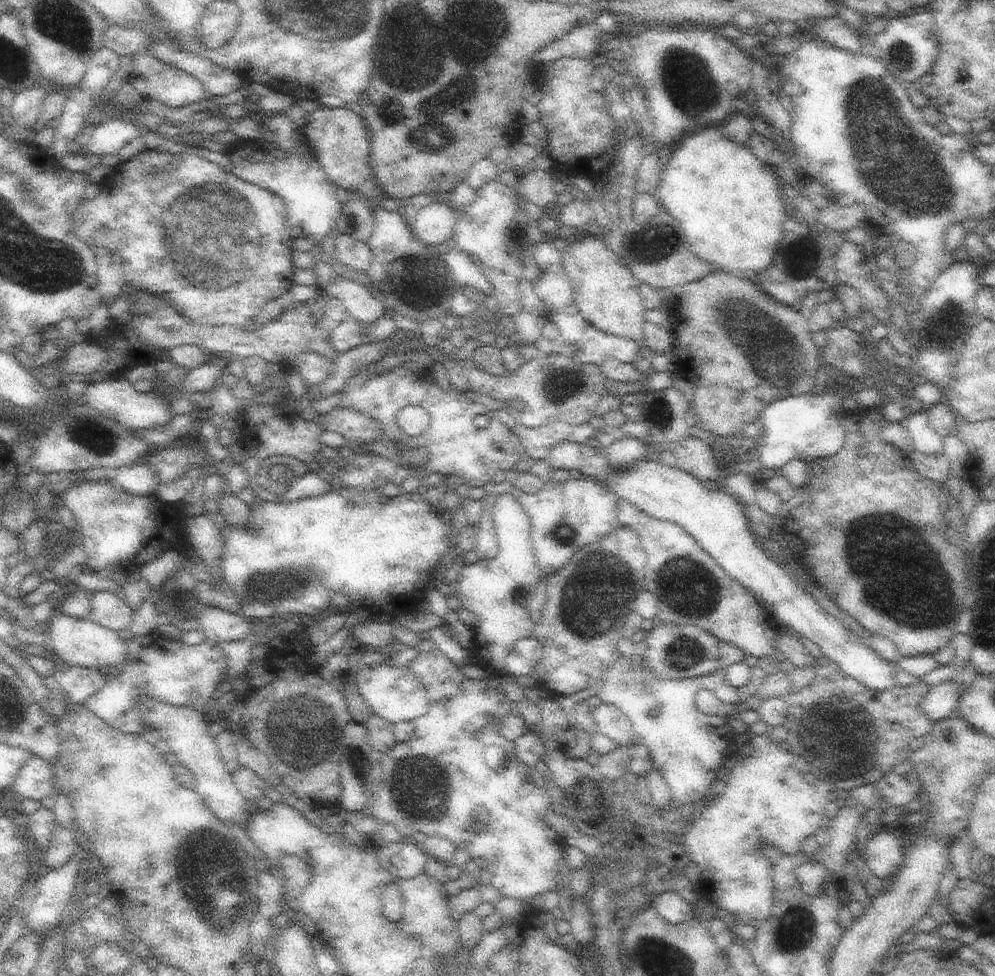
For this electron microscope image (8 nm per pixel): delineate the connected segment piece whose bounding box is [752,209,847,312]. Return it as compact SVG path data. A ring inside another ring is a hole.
M792 209L786 218L784 235L772 268L764 270L752 280L760 286L760 290L766 290L770 298L776 298L776 302L799 312L810 292L826 291L838 284L835 256L847 237L843 231L828 230L814 219L805 217L805 220L800 222L796 220L796 216L797 213ZM811 223L814 230L810 228Z

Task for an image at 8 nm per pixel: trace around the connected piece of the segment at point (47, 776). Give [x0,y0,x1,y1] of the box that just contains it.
[14,755,56,802]

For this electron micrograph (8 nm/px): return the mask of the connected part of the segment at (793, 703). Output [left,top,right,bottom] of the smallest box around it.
[784,661,936,792]

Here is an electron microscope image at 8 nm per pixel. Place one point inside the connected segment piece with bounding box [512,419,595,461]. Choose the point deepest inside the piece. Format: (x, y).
(537, 442)

